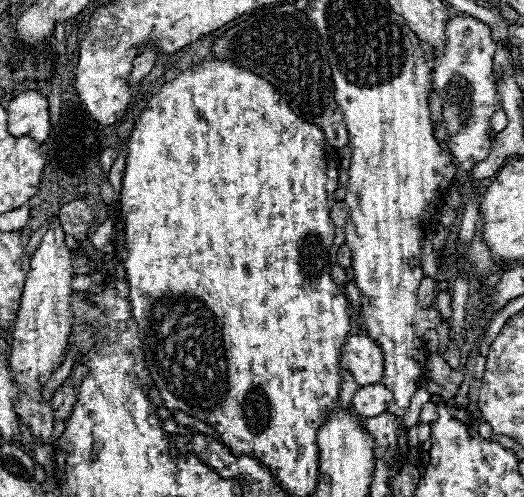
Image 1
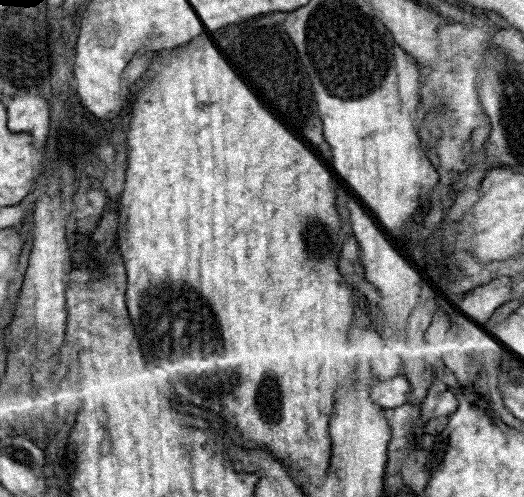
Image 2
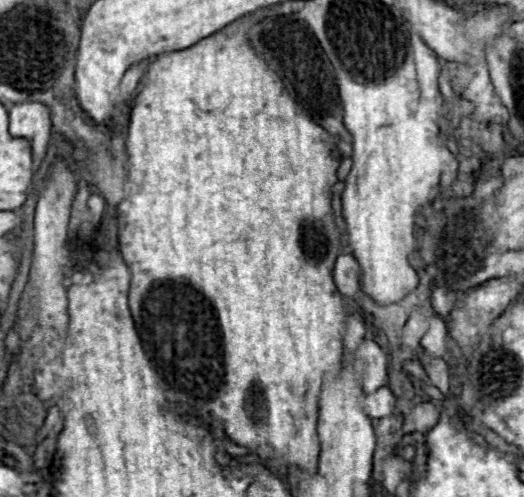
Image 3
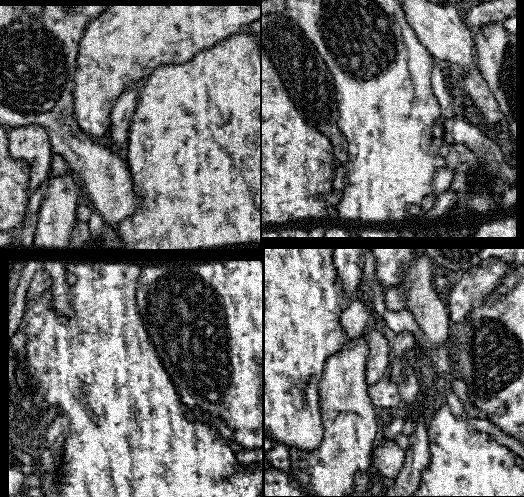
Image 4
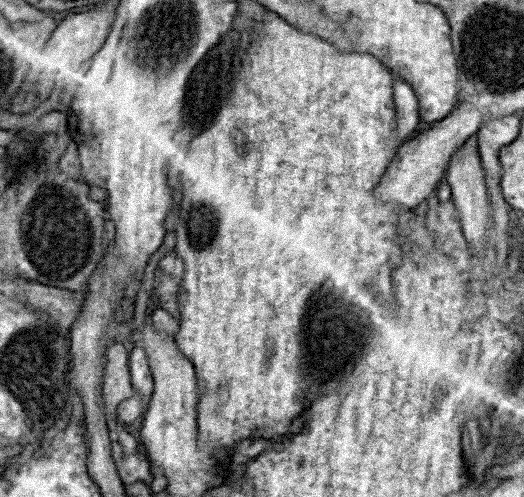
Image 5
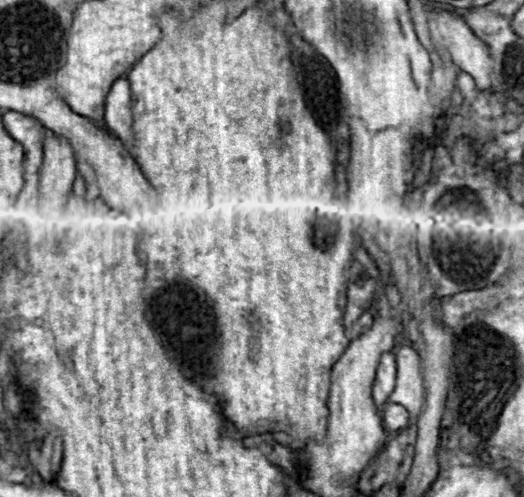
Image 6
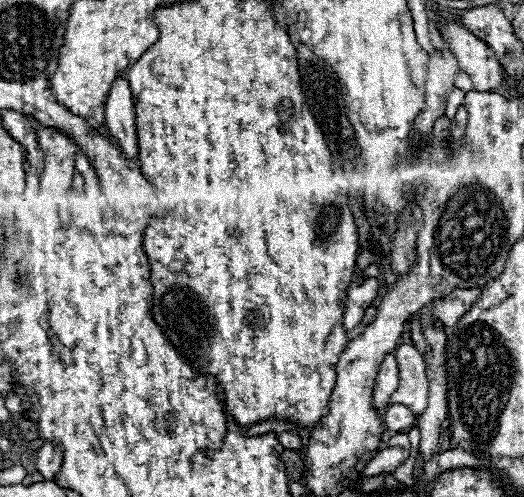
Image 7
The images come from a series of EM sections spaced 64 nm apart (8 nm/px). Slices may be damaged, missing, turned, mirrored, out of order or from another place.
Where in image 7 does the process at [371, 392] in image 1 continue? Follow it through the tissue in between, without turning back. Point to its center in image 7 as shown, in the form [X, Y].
[398, 418]

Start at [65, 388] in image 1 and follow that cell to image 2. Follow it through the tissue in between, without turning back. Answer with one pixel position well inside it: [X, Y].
[67, 409]

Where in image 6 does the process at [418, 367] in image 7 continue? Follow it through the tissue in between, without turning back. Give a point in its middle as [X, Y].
[409, 393]

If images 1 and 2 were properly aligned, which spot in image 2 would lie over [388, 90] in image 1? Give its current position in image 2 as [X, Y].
[369, 102]

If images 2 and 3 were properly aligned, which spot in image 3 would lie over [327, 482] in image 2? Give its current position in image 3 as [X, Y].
[316, 487]

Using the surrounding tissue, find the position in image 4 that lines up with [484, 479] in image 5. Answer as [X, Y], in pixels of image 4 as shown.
[42, 487]

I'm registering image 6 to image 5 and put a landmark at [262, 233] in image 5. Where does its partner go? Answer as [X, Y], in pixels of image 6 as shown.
[264, 240]

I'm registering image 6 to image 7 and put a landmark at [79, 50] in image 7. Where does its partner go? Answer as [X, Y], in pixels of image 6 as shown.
[80, 50]

